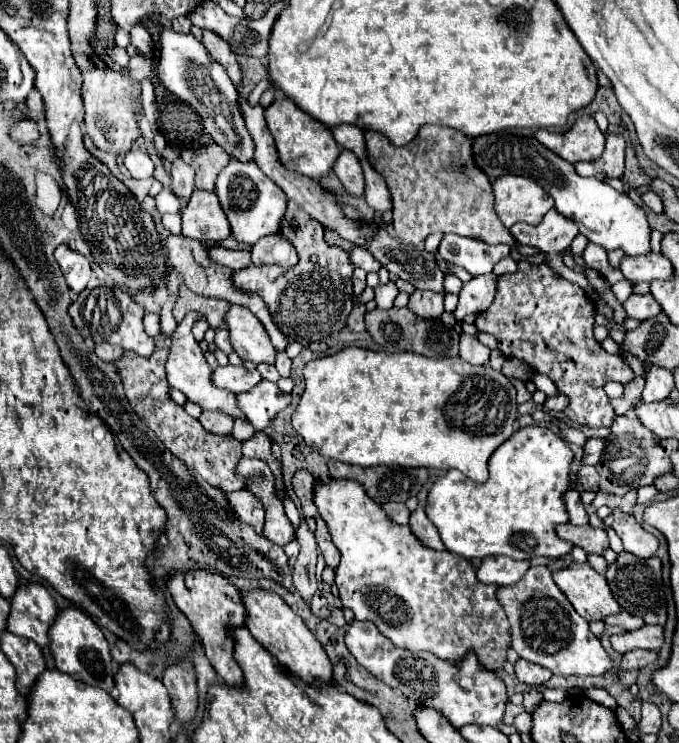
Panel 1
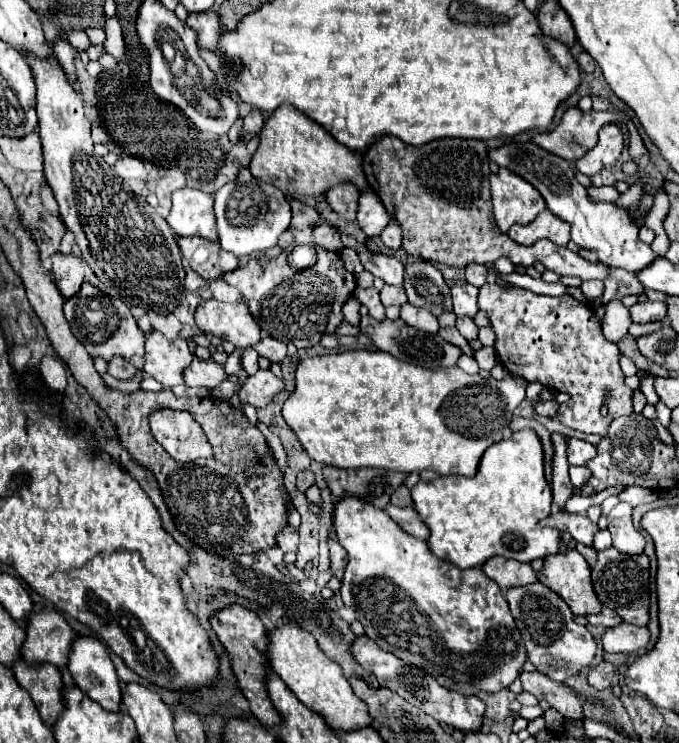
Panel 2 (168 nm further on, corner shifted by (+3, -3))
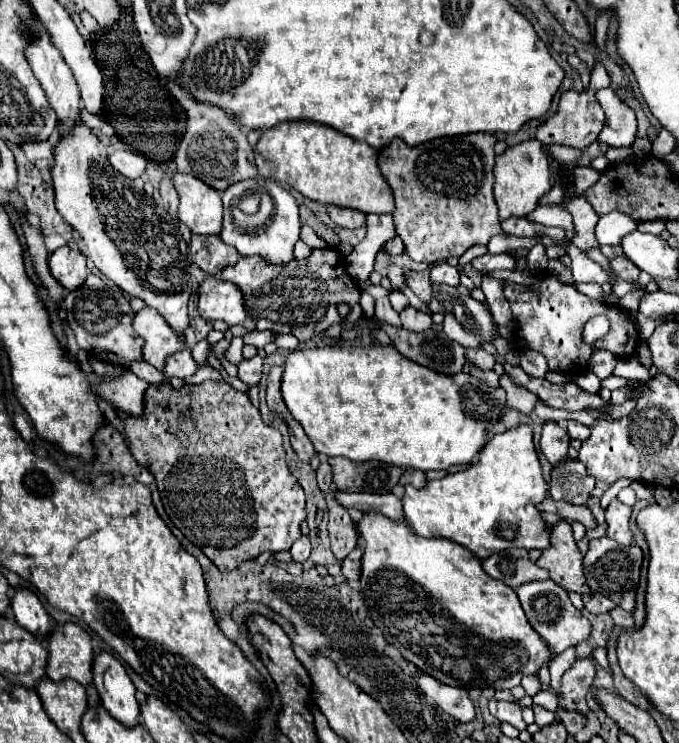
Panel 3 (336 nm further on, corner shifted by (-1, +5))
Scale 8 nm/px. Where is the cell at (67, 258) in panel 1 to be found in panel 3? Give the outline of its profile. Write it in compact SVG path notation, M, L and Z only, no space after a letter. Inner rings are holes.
M61 246L49 256L49 272L67 290L75 290L85 282L89 274L85 264L87 258L79 250L73 250L69 246Z

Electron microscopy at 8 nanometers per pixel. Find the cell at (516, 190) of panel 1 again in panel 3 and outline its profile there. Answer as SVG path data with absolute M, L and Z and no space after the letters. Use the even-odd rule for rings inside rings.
M527 140L515 146L509 146L503 154L495 156L495 184L493 194L499 206L499 218L507 220L511 216L523 218L537 208L539 198L551 190L551 164L539 140Z

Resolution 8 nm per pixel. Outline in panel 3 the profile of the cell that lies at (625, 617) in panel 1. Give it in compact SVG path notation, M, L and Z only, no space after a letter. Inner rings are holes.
M591 594L591 596L583 596L583 604L585 604L585 608L587 608L589 612L593 612L593 614L609 612L609 610L611 610L611 608L615 606L615 602L613 602L613 600L609 600L609 598L601 596L601 594Z

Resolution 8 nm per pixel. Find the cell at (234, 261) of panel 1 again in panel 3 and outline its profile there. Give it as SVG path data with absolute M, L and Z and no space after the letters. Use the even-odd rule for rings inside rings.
M203 234L191 236L191 254L193 262L211 276L215 276L225 266L237 262L239 258L237 250L221 242L219 236L203 236Z

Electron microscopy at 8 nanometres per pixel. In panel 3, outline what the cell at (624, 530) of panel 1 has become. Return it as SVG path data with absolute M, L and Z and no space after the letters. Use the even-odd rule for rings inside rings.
M613 500L607 510L605 510L605 520L607 520L607 536L629 546L633 542L631 530L629 530L629 516L631 508Z

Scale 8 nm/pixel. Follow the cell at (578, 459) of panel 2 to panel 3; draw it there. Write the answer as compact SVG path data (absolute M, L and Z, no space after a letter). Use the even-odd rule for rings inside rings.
M569 420L567 432L569 432L569 436L571 436L573 440L581 440L581 442L583 442L585 438L589 438L589 428L583 426L581 422L575 422L575 420Z

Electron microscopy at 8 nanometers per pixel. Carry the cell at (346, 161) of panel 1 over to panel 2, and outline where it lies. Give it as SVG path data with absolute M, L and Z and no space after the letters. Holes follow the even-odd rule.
M341 182L333 188L329 188L325 196L327 196L327 200L335 212L339 212L347 220L355 220L359 188L353 182Z

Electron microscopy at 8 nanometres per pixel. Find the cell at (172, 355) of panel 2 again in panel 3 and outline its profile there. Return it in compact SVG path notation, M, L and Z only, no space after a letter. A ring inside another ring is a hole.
M149 306L143 310L135 312L133 318L133 330L139 334L145 344L143 344L143 360L161 370L161 364L169 354L175 354L177 350L183 350L185 342L169 330L169 324Z

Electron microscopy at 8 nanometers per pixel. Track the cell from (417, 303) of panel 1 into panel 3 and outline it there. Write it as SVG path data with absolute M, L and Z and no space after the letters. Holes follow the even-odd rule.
M407 306L401 314L401 326L407 328L407 330L413 330L413 332L423 332L423 330L429 330L431 328L431 316L421 312L421 310L415 310L413 306Z

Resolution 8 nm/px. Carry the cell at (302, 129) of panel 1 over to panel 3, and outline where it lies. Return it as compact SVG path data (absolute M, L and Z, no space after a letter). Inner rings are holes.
M283 122L263 132L255 146L255 162L263 178L285 182L319 204L353 208L365 214L391 214L395 210L393 192L377 166L377 150L323 124Z

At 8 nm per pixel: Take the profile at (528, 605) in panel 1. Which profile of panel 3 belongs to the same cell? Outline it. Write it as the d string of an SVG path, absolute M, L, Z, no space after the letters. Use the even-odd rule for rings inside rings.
M553 580L529 582L529 584L519 586L515 592L521 600L521 606L527 614L529 624L547 640L547 644L551 646L551 650L555 654L561 654L569 646L577 646L591 634L589 620L569 602L567 592L561 586L557 586Z

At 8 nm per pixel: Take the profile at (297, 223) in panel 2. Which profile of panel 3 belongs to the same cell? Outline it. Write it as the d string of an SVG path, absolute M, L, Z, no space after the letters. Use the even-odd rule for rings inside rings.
M313 250L305 260L293 260L289 266L269 266L261 258L241 258L235 266L227 266L221 272L223 280L229 280L241 288L247 300L249 318L255 320L257 330L271 330L275 334L295 334L299 342L325 332L331 324L357 322L363 318L359 306L361 292L353 286L349 274L345 274L343 256L337 250ZM345 300L353 312L347 318L337 318L337 302Z

